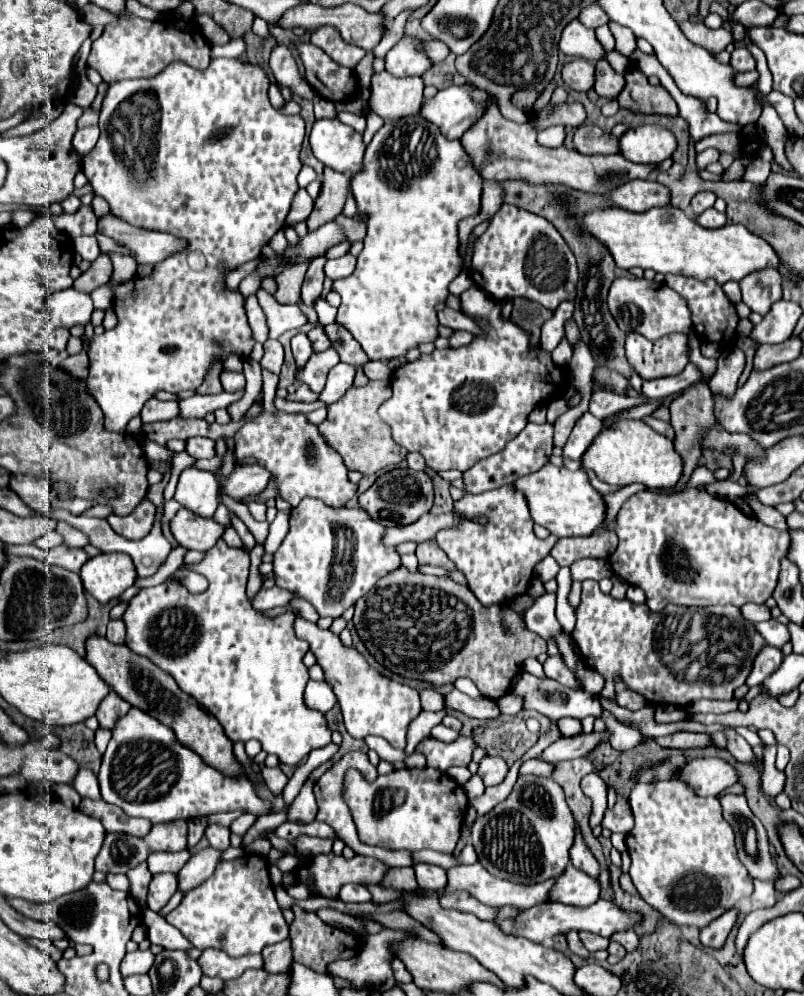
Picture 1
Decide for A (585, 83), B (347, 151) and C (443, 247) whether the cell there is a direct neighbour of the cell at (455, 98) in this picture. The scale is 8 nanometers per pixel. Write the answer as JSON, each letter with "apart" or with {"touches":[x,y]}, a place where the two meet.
{"A":"apart","B":"apart","C":{"touches":[437,127]}}

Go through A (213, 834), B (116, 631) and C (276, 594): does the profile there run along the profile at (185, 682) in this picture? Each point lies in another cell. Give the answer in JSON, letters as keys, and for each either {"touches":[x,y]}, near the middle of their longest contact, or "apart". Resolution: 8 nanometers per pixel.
{"A":"apart","B":{"touches":[124,630]},"C":{"touches":[254,607]}}

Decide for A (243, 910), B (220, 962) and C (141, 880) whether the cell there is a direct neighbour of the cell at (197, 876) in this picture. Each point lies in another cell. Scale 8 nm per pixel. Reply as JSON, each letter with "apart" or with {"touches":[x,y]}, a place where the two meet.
{"A":{"touches":[206,879]},"B":"apart","C":"apart"}

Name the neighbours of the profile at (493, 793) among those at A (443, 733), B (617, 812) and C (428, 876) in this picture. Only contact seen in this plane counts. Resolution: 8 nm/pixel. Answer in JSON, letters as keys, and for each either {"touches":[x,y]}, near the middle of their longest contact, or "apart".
{"A":"apart","B":"apart","C":"apart"}

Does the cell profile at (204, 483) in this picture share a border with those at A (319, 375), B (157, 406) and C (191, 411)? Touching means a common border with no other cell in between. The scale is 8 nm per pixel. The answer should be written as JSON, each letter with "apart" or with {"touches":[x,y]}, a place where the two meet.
{"A":"apart","B":"apart","C":"apart"}

